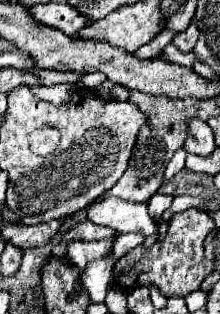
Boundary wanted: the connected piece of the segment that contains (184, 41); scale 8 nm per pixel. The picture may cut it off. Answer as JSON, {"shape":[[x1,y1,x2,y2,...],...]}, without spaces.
{"shape":[[191,21,191,25,187,27,187,31,183,31,183,33,179,33,179,35,173,37,173,45,175,45,181,53,191,53,193,45,195,45,195,41,197,41,197,35,199,35,199,31,197,31,197,27,195,27,195,21]]}

